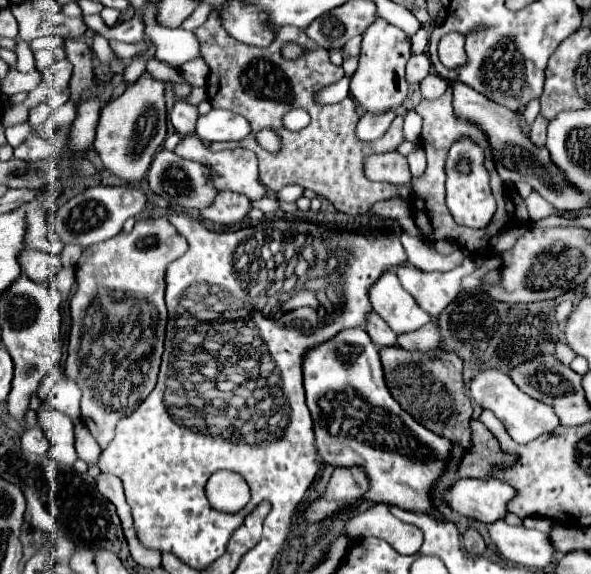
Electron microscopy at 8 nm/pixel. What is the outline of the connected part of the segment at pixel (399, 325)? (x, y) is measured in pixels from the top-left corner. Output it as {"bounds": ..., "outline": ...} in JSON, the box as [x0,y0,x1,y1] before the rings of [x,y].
{"bounds":[369,272,431,334],"outline":[[[385,272],[373,286],[371,286],[371,294],[369,294],[369,300],[371,300],[371,306],[373,310],[389,324],[389,328],[395,332],[395,334],[403,334],[403,332],[413,332],[417,328],[421,328],[423,324],[427,324],[431,320],[431,316],[427,316],[427,312],[423,312],[417,304],[415,304],[415,298],[399,284],[395,272]]]}

